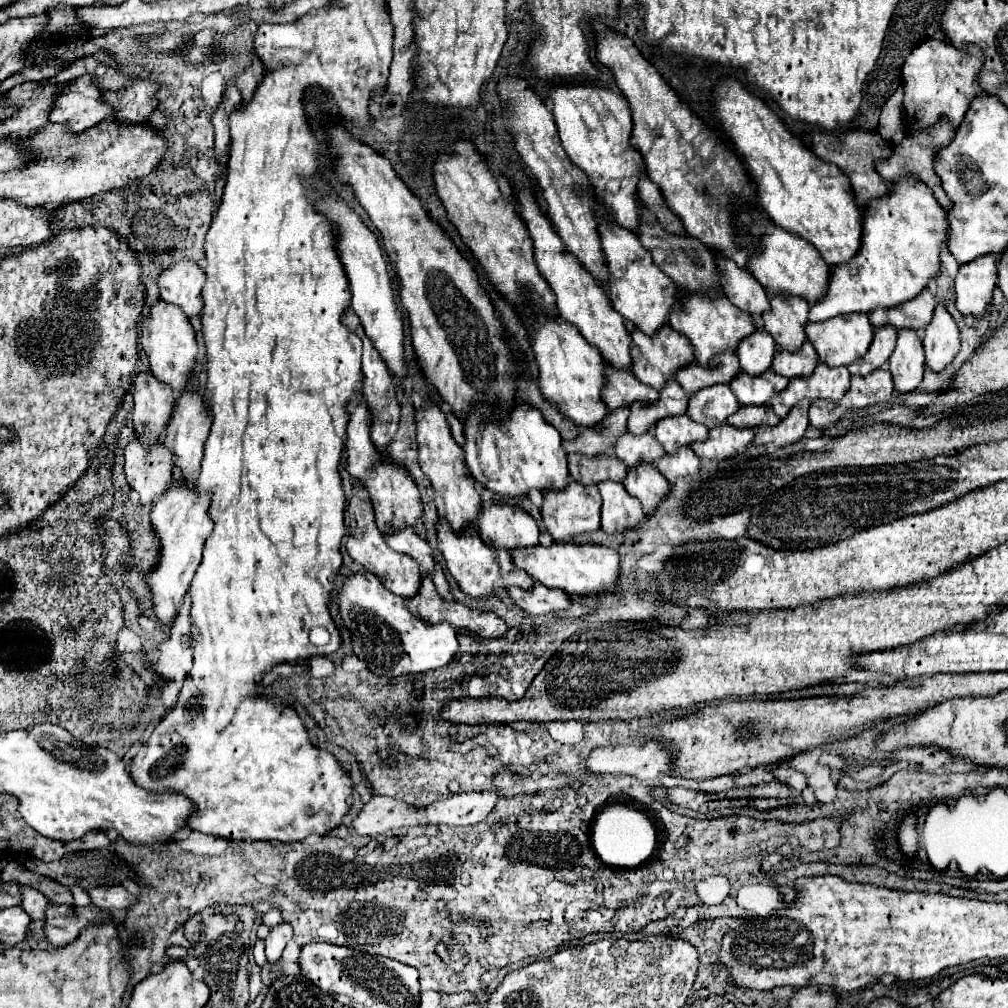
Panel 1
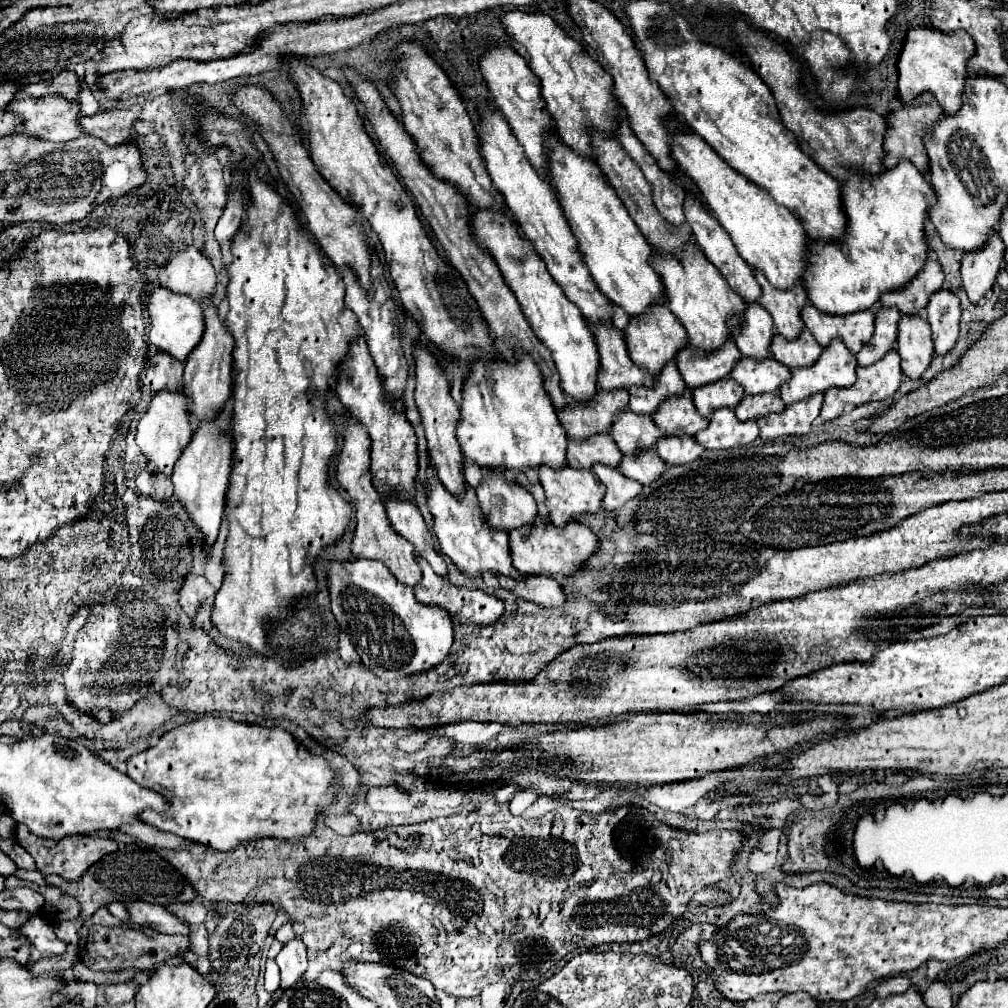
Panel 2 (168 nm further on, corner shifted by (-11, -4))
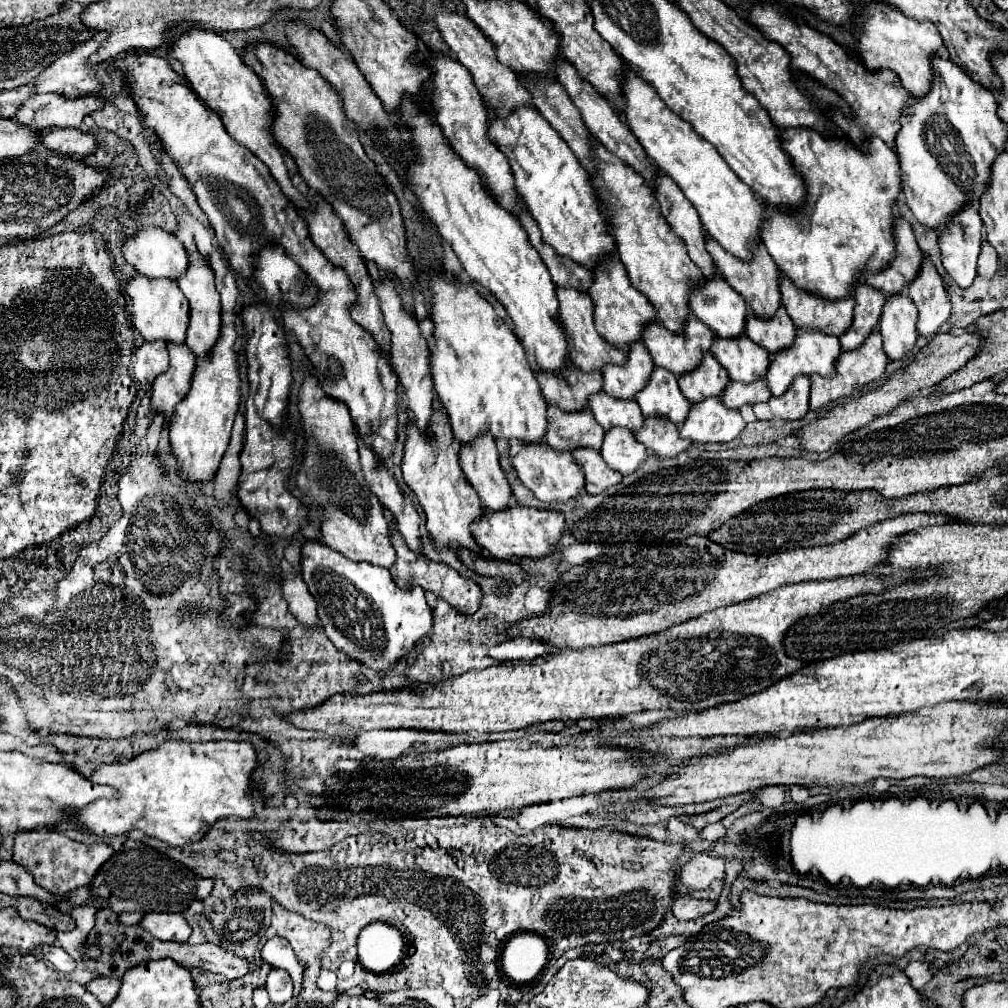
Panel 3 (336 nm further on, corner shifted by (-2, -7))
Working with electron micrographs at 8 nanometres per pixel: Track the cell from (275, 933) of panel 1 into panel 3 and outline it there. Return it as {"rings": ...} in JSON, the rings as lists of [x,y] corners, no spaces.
{"rings":[[[272,969],[268,973],[266,989],[268,989],[270,1001],[274,1005],[282,1005],[282,1003],[292,999],[292,981],[290,981],[290,975],[284,969]]]}

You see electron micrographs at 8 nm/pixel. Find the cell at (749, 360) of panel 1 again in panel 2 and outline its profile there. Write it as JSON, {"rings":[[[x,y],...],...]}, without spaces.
{"rings":[[[759,304],[747,306],[747,318],[743,318],[743,326],[735,326],[735,344],[743,352],[743,356],[753,360],[771,358],[771,340],[773,340],[773,318]]]}

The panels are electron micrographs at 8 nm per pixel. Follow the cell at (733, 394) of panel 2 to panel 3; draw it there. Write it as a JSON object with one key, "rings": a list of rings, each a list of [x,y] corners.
{"rings":[[[704,353],[702,365],[698,365],[698,369],[692,369],[690,373],[678,377],[680,391],[690,403],[698,403],[706,397],[720,395],[728,381],[730,377],[726,369],[722,369],[722,365],[712,357],[712,353]]]}

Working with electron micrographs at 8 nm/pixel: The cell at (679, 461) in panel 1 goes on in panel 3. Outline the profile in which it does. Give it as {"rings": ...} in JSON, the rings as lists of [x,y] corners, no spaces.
{"rings":[[[644,417],[644,425],[636,431],[636,439],[656,457],[676,457],[692,443],[678,435],[678,427],[674,423],[658,417]]]}

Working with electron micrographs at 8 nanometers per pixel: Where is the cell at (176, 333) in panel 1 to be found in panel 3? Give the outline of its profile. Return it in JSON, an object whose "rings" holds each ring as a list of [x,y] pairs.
{"rings":[[[136,273],[126,285],[126,295],[132,303],[130,321],[146,341],[184,341],[188,329],[188,301],[176,281],[166,277],[152,279]]]}

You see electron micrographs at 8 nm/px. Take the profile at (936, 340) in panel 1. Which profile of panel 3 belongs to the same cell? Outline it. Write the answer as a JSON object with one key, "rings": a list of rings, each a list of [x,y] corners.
{"rings":[[[930,257],[922,259],[918,275],[908,285],[908,295],[918,307],[918,333],[932,337],[950,317],[950,299]]]}

